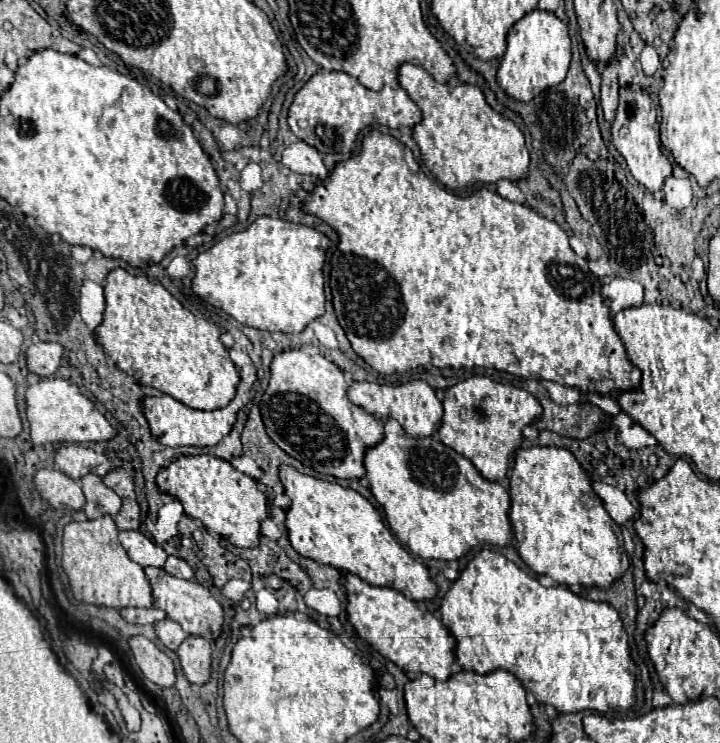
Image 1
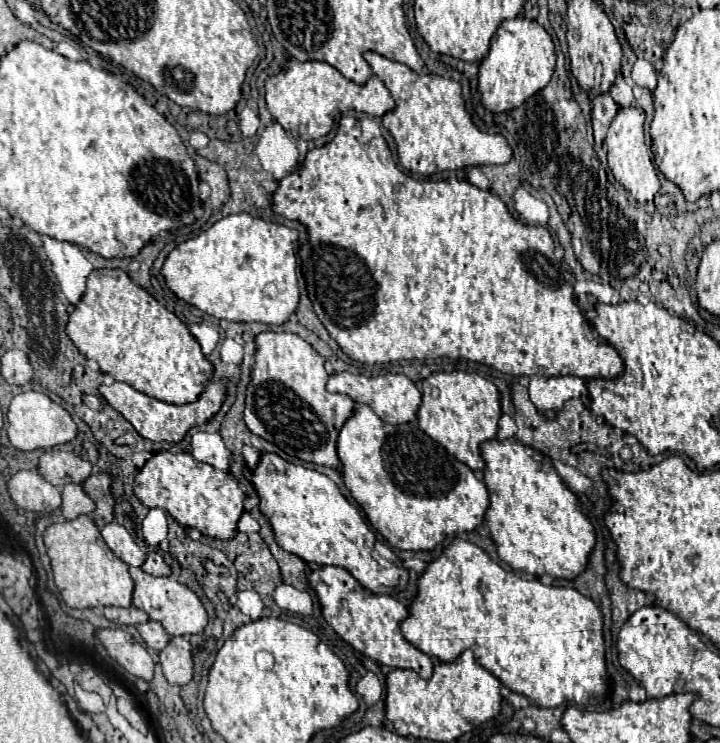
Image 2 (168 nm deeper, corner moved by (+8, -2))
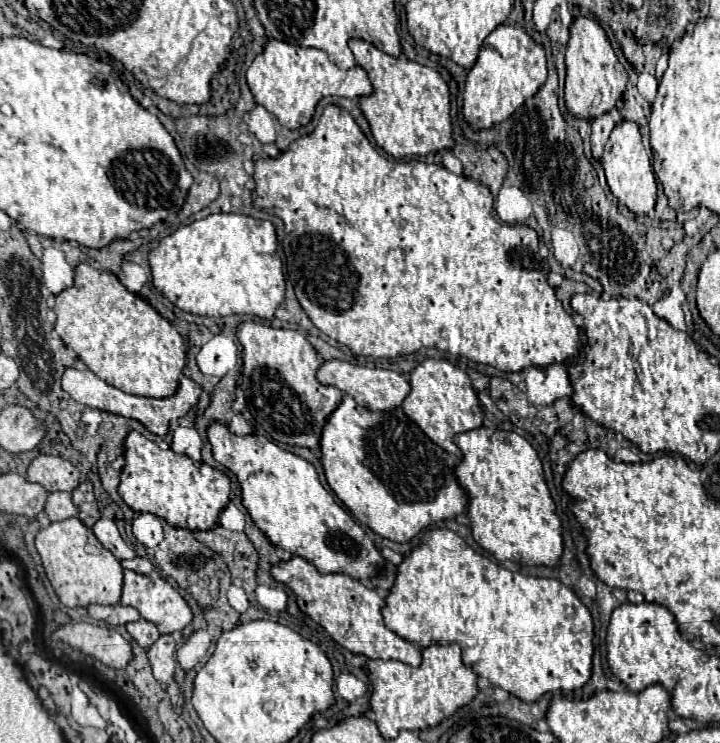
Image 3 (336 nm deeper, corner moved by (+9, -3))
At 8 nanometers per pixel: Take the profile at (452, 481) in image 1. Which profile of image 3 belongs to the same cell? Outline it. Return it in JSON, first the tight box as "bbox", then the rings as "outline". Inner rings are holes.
{"bbox":[321,394,467,542],"outline":[[[345,394],[343,402],[327,418],[327,424],[323,428],[321,454],[325,478],[337,498],[361,524],[367,524],[375,534],[393,542],[409,542],[431,524],[453,520],[457,514],[463,514],[467,510],[467,494],[459,486],[459,480],[455,476],[455,466],[459,464],[459,460],[431,442],[421,432],[421,428],[405,416],[401,408],[393,412],[373,414]]]}

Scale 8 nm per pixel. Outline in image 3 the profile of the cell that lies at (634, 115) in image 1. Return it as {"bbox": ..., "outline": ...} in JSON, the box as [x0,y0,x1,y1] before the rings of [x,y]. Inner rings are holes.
{"bbox":[601,120,657,214],"outline":[[[623,120],[621,124],[613,128],[605,144],[601,164],[605,168],[607,184],[611,192],[619,198],[619,202],[623,202],[635,214],[649,214],[653,210],[655,198],[657,198],[657,182],[655,182],[653,168],[651,168],[651,160],[641,142],[641,132],[639,132],[637,122]]]}

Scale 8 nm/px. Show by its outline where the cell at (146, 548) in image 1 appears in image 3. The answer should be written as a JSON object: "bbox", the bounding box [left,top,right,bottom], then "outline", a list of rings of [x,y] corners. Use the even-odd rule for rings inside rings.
{"bbox":[93,518,135,560],"outline":[[[101,518],[97,520],[97,524],[93,526],[93,534],[97,536],[97,540],[117,558],[117,560],[125,560],[125,558],[133,558],[135,556],[135,550],[125,544],[125,540],[121,538],[117,526],[113,520],[107,520],[107,518]]]}

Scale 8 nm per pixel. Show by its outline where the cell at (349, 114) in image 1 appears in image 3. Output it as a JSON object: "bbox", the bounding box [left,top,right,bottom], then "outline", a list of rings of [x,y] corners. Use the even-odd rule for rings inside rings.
{"bbox":[247,38,373,130],"outline":[[[273,38],[265,44],[263,54],[259,54],[247,70],[247,84],[255,96],[255,102],[263,104],[263,108],[267,108],[281,122],[281,126],[289,130],[307,126],[315,116],[317,104],[325,96],[345,96],[355,100],[373,94],[373,84],[361,66],[341,70],[323,50],[291,46]]]}

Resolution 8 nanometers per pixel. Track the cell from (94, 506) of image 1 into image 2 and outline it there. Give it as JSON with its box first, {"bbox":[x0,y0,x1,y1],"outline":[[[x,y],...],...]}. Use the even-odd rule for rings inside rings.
{"bbox":[60,483,96,519],"outline":[[[70,483],[62,489],[62,505],[60,505],[60,513],[64,515],[64,519],[76,519],[78,515],[90,515],[96,509],[96,505],[92,503],[92,499],[88,499],[88,495],[84,495],[84,489],[78,483]]]}

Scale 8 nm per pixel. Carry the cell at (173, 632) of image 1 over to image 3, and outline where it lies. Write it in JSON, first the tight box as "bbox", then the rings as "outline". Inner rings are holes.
{"bbox":[127,620,159,648],"outline":[[[137,620],[137,622],[129,622],[127,624],[127,632],[137,640],[137,644],[141,648],[151,648],[151,644],[155,644],[155,640],[159,640],[159,630],[155,624],[147,622],[147,620]]]}

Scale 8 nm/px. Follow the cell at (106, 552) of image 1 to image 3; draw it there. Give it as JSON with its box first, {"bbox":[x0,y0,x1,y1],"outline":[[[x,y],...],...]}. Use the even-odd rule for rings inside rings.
{"bbox":[35,518,123,608],"outline":[[[79,518],[51,522],[47,528],[39,530],[35,548],[43,560],[45,574],[63,606],[87,608],[91,604],[119,604],[123,590],[121,562],[107,548],[103,548],[103,544],[99,544],[95,534]]]}

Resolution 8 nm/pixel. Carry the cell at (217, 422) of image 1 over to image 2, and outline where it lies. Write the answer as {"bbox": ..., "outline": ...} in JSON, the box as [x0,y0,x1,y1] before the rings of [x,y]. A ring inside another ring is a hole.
{"bbox":[98,381,226,443],"outline":[[[108,381],[98,387],[102,399],[108,405],[112,405],[124,419],[128,419],[142,437],[146,437],[150,441],[168,441],[168,443],[178,443],[190,427],[206,423],[220,409],[220,405],[224,401],[224,389],[226,389],[226,381],[212,381],[204,387],[204,391],[200,393],[200,397],[196,401],[184,403],[184,405],[170,405],[170,403],[158,401],[154,397],[148,397],[120,381]]]}

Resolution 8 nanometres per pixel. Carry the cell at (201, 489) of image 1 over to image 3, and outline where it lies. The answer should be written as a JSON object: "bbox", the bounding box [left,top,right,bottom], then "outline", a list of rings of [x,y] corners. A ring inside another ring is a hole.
{"bbox":[119,432,231,530],"outline":[[[139,432],[127,436],[125,460],[119,494],[129,508],[135,512],[151,512],[173,526],[189,530],[211,530],[219,524],[219,514],[231,496],[231,480],[227,474],[195,462],[189,456],[175,454],[171,448],[161,448]]]}

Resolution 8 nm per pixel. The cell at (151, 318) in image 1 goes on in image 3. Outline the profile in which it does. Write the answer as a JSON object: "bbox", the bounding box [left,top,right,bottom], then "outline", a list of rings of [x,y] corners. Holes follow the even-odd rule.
{"bbox":[53,264,185,398],"outline":[[[79,264],[75,268],[75,284],[55,296],[53,310],[57,314],[55,332],[61,336],[65,346],[71,348],[79,356],[79,360],[83,360],[89,370],[95,372],[101,380],[137,396],[159,398],[171,396],[171,392],[175,392],[175,384],[179,384],[179,376],[183,376],[185,368],[185,340],[165,318],[155,312],[153,306],[123,288],[121,280],[115,274],[97,270],[89,264]]]}

